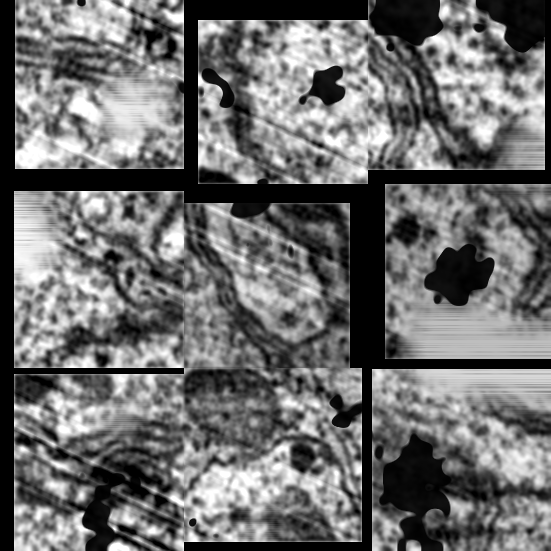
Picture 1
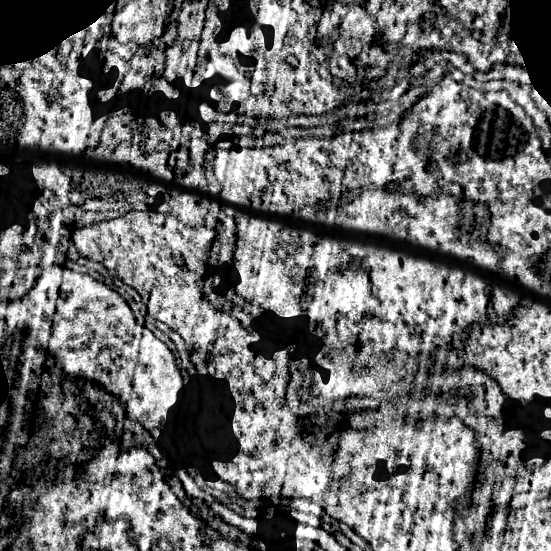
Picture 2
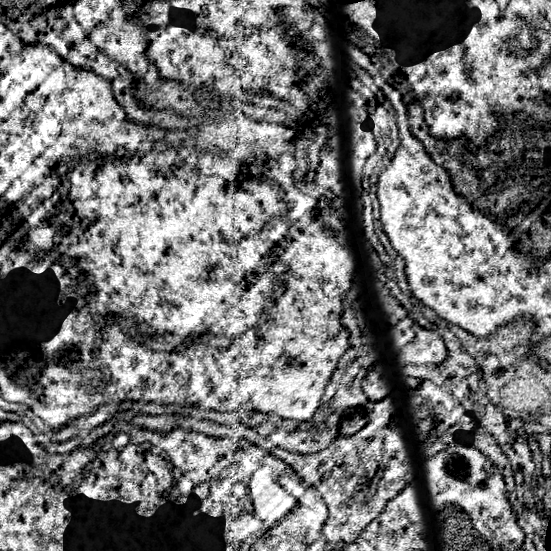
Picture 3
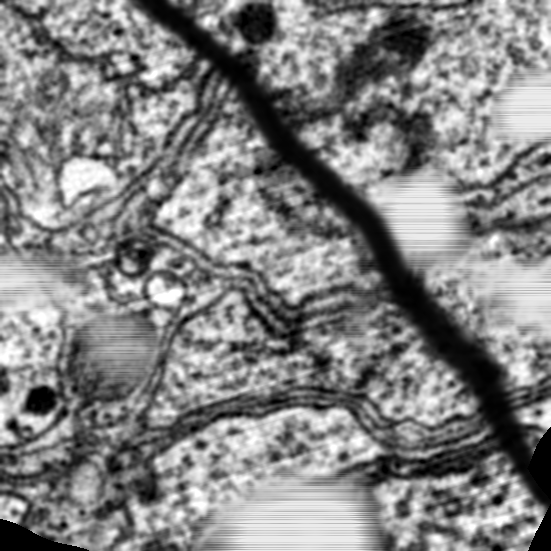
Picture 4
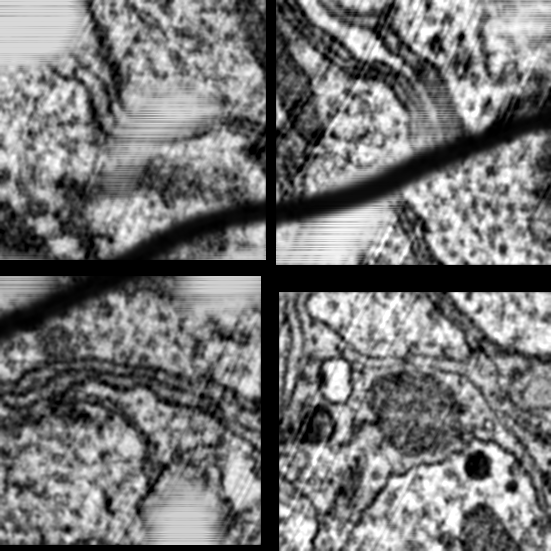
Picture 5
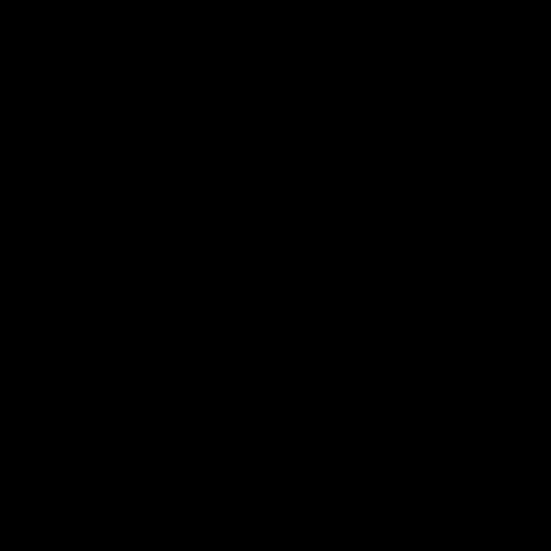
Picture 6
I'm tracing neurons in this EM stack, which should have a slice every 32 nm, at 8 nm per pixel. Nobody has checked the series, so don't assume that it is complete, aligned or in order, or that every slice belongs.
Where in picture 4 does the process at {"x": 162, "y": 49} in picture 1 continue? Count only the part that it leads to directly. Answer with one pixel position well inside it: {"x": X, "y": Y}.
{"x": 131, "y": 263}

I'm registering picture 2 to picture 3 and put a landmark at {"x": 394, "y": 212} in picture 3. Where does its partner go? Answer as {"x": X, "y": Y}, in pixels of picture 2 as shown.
{"x": 161, "y": 364}

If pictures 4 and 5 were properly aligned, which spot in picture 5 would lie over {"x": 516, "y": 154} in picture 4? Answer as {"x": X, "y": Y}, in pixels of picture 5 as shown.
{"x": 53, "y": 73}

